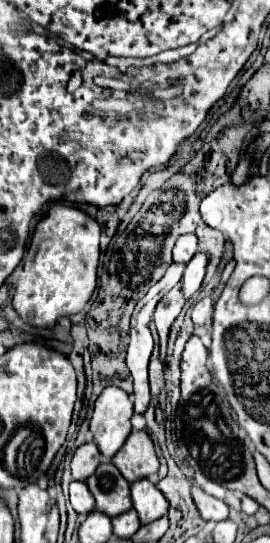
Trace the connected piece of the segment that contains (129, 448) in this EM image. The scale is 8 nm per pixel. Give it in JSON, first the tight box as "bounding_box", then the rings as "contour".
{"bounding_box":[112,431,158,485],"contour":[[[132,431],[122,449],[112,457],[112,465],[132,485],[138,479],[158,473],[158,457],[146,431]]]}

